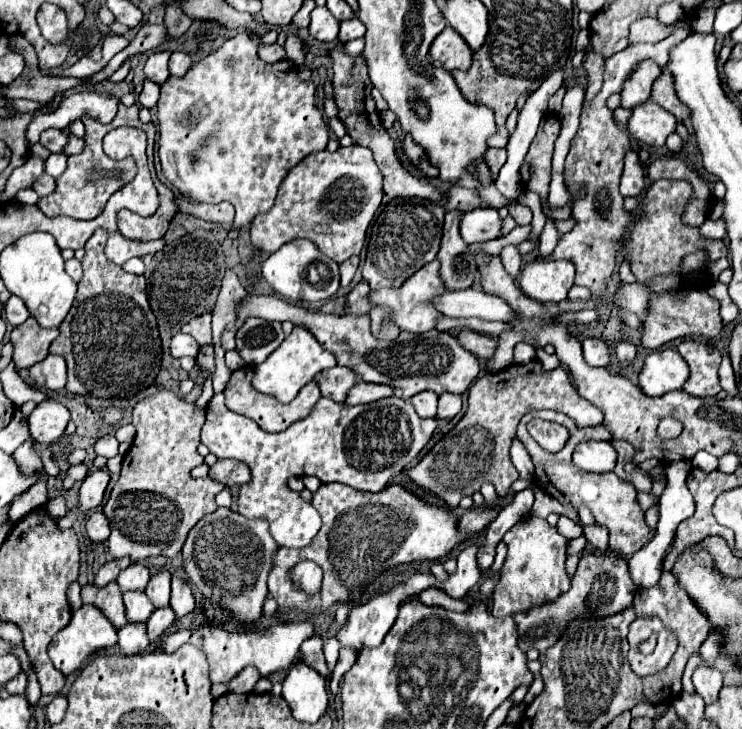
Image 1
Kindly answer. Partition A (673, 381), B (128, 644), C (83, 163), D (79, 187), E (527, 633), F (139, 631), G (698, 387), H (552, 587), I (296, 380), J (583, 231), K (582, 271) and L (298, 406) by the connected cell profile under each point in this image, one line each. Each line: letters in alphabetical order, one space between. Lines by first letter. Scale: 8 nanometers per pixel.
A
B F
C D
E
G
H
I
J K
L

